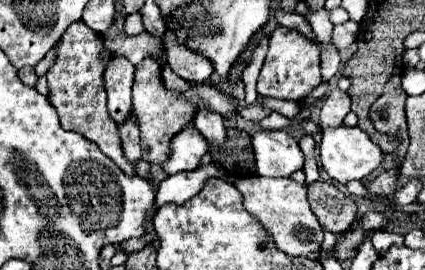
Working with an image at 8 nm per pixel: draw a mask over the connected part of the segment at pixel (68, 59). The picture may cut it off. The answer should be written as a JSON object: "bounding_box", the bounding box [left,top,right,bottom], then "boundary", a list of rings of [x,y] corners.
{"bounding_box":[47,22,135,176],"boundary":[[[73,22],[61,42],[59,42],[59,52],[57,52],[57,62],[55,66],[47,72],[47,82],[49,82],[49,102],[55,106],[61,126],[65,130],[73,130],[87,140],[95,142],[99,150],[109,156],[125,174],[135,176],[135,168],[129,160],[125,160],[121,140],[117,136],[117,124],[107,112],[107,94],[103,88],[103,72],[107,68],[107,62],[111,60],[111,52],[105,50],[101,34],[93,32],[85,22]]]}

